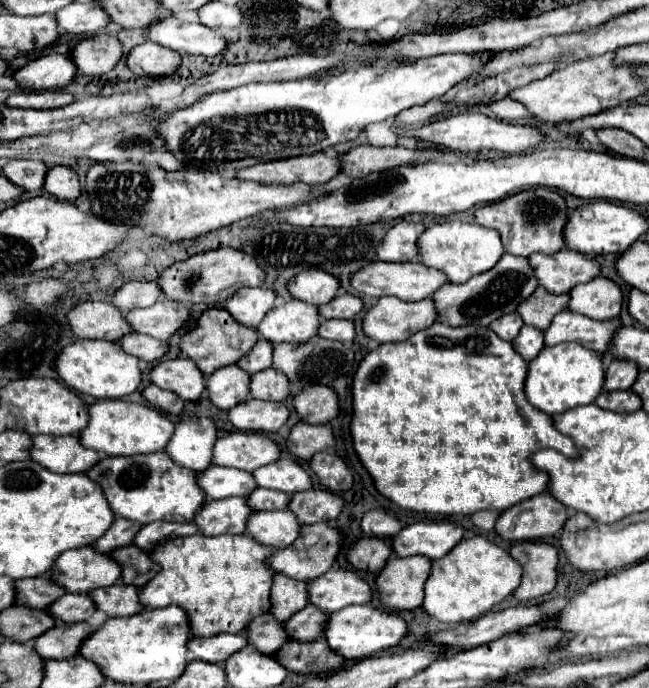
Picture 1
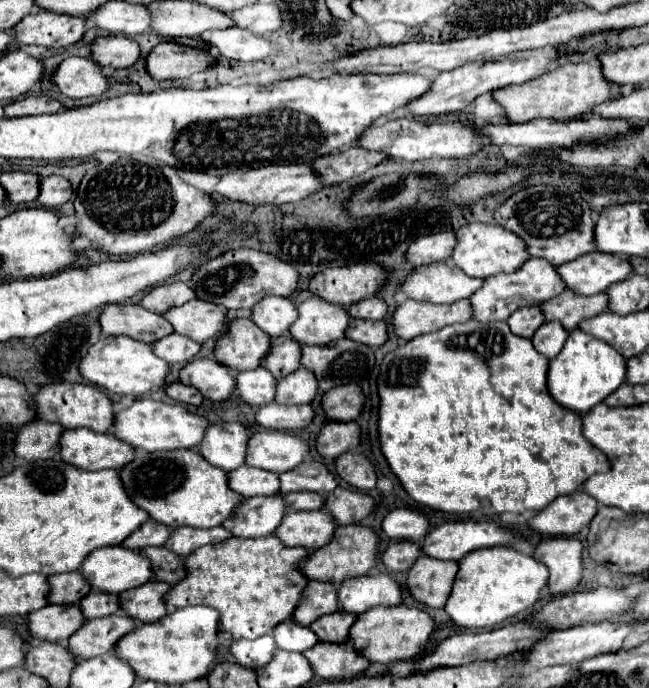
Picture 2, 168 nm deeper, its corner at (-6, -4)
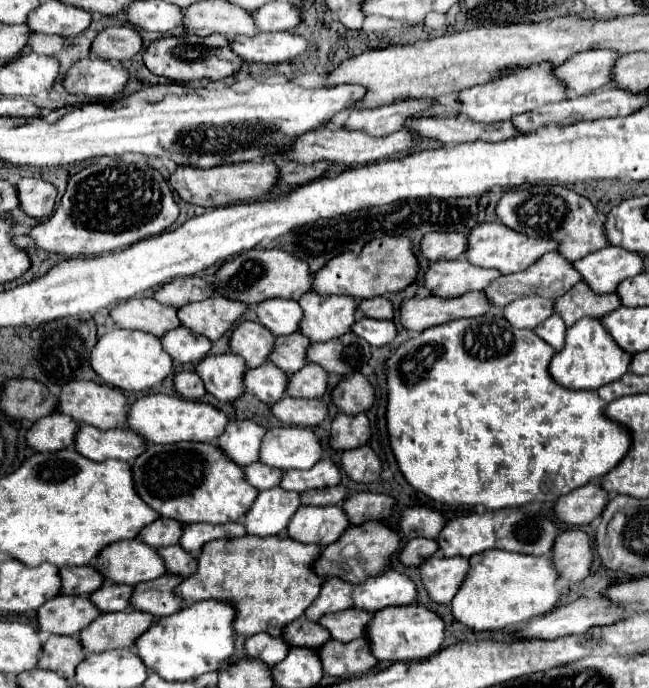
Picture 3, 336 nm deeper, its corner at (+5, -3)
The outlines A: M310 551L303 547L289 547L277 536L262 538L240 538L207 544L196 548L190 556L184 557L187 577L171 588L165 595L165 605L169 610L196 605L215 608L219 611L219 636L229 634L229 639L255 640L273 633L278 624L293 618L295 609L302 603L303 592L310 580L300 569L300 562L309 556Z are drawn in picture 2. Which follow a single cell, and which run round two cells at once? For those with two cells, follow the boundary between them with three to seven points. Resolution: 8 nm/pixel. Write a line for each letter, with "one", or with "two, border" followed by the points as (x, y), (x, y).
A: one

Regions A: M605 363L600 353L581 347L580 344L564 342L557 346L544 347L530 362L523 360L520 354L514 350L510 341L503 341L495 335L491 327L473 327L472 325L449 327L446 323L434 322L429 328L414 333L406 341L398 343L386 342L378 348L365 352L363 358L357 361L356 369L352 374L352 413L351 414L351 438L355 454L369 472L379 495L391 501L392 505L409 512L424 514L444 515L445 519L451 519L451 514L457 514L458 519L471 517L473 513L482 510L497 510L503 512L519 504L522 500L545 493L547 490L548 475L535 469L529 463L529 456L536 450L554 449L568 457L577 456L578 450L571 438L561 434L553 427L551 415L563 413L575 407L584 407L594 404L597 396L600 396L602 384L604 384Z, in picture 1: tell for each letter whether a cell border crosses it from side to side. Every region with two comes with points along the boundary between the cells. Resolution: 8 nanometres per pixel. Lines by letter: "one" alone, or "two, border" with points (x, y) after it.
A: two, border (528, 362), (523, 381), (524, 397), (535, 407), (550, 415)

